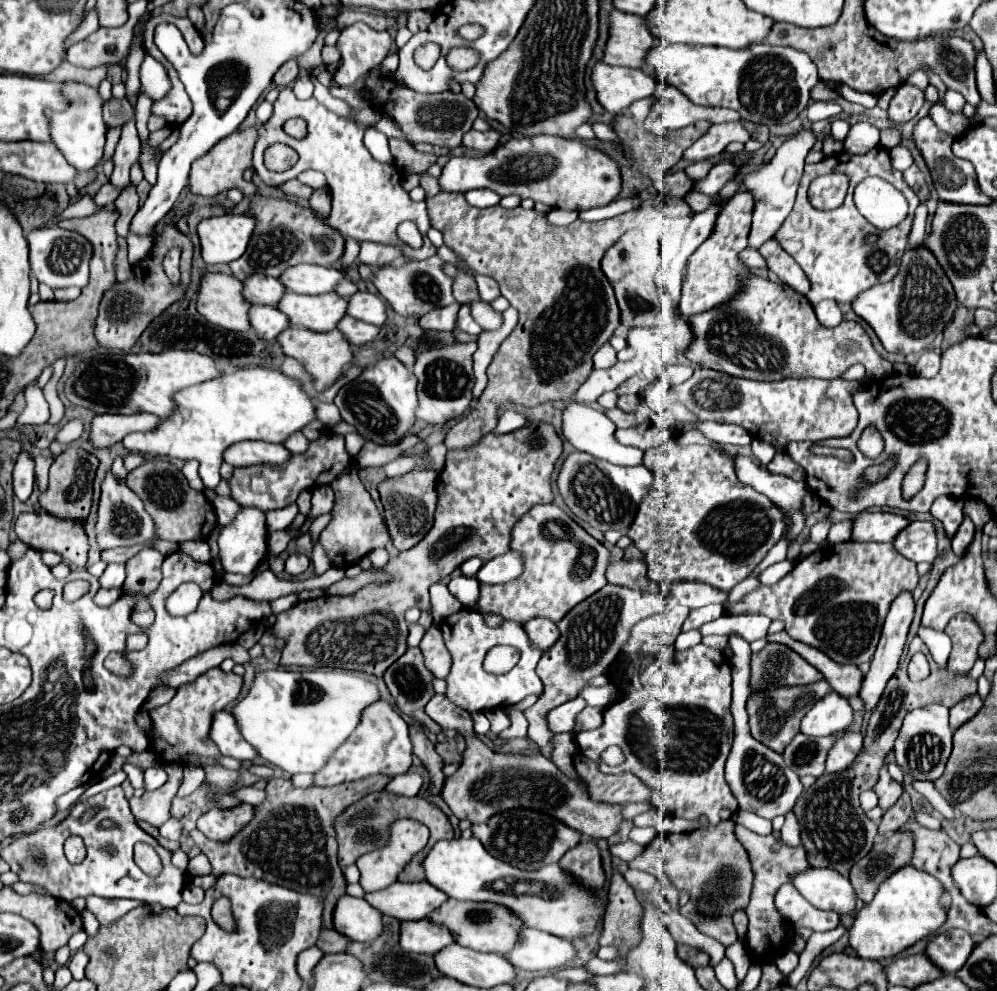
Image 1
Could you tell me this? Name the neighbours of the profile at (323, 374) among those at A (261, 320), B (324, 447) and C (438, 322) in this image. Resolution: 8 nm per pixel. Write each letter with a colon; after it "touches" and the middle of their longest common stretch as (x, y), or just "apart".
A: touches (280, 332)
B: apart
C: apart

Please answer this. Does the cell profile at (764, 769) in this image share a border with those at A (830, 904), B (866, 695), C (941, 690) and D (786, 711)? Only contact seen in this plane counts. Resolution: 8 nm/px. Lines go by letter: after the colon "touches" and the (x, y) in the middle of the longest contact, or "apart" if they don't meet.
A: apart
B: apart
C: touches (797, 799)
D: touches (751, 733)

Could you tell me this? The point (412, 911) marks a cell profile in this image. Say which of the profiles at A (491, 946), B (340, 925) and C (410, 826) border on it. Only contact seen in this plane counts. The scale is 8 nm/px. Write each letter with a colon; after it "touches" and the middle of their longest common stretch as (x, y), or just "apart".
A: touches (437, 907)
B: touches (372, 906)
C: touches (381, 888)

